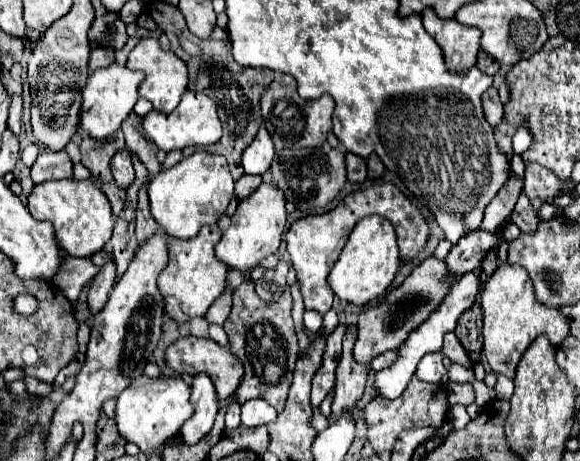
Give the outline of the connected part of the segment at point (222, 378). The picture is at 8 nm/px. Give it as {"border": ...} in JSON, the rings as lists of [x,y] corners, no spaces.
{"border":[[[201,337],[179,339],[167,349],[165,359],[167,359],[167,365],[181,375],[197,375],[197,373],[211,375],[211,379],[217,387],[219,401],[229,399],[239,389],[239,385],[243,381],[243,363],[239,359],[235,359],[235,355],[229,349],[217,345],[213,339],[201,339]]]}

